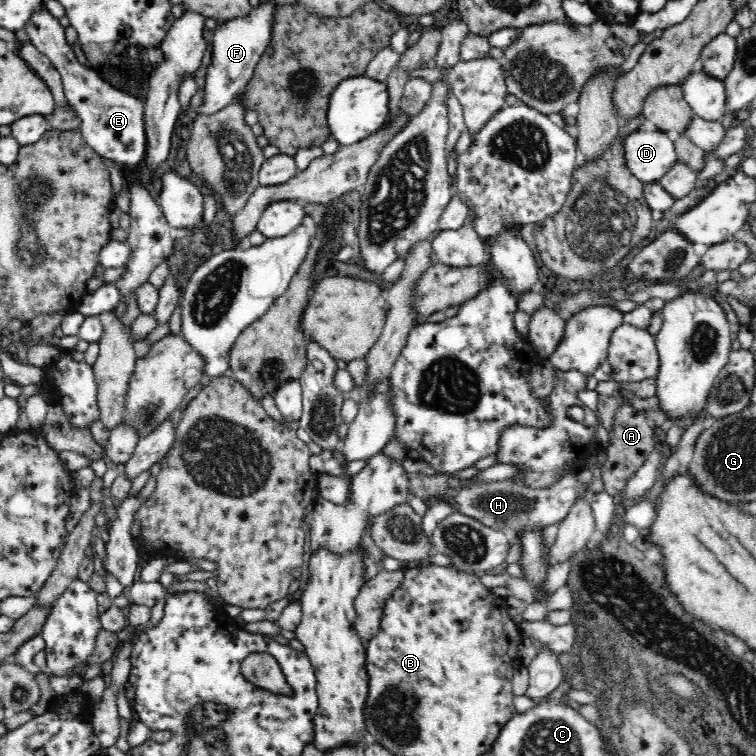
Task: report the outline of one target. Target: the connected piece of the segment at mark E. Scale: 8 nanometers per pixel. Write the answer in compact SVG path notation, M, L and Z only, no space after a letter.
M45 2L31 12L23 28L31 43L52 61L61 74L65 98L80 117L81 133L87 145L99 157L123 166L126 171L137 166L146 150L143 100L113 87L96 68L82 65L66 40L65 28L50 13Z

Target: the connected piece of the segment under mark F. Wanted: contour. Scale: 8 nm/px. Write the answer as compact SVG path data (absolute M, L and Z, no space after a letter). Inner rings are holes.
M260 3L258 8L251 9L248 16L224 21L212 29L210 64L206 68L202 102L196 108L198 114L212 116L230 106L253 78L256 65L265 58L266 47L272 38L271 14L276 7L275 4Z

